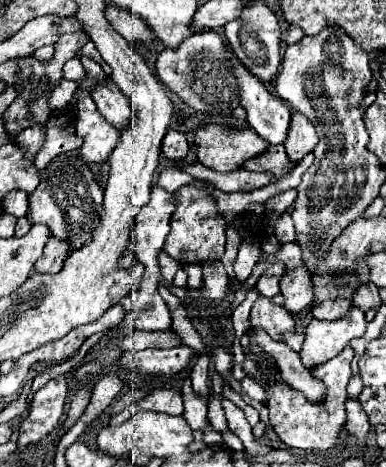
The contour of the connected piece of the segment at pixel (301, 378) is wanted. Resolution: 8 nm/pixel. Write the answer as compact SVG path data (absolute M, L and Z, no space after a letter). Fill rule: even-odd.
M255 329L253 339L267 355L271 355L275 359L277 369L281 373L281 379L287 385L291 385L291 387L299 389L301 393L309 395L311 401L319 401L325 395L325 387L321 385L321 381L313 379L313 375L305 369L299 353L289 349L285 343L279 343L279 341L271 339L263 329Z

